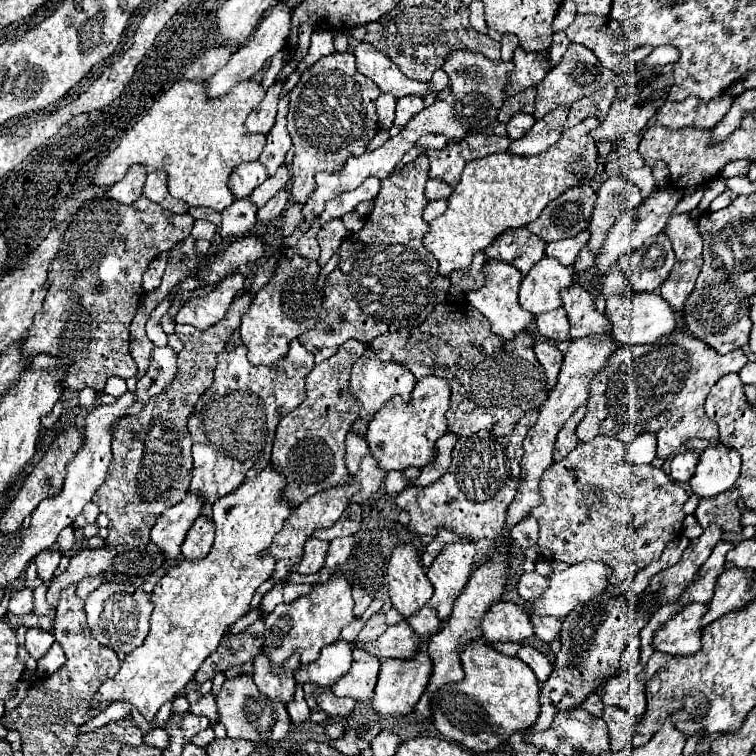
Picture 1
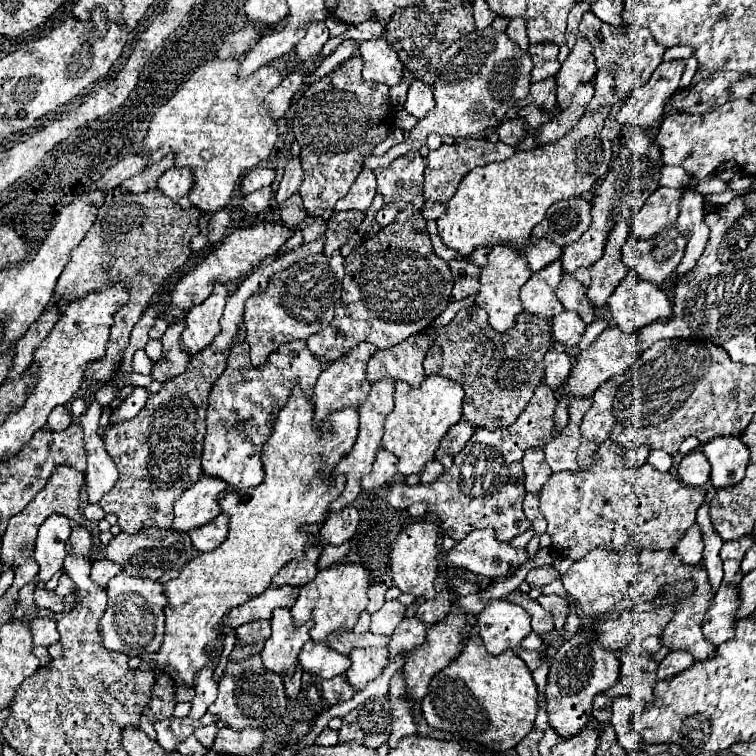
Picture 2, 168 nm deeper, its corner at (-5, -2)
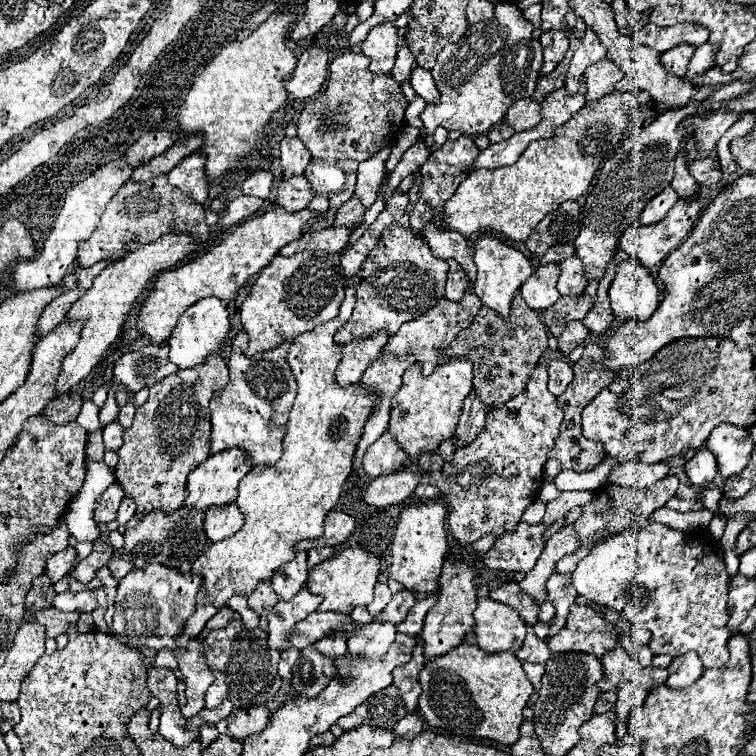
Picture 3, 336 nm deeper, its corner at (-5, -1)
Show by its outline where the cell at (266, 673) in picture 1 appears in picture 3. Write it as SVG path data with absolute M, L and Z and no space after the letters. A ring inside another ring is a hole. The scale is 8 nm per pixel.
M300 589L292 601L278 601L268 615L268 645L274 649L288 649L288 633L290 629L306 619L308 613L316 611L322 603L322 597L308 593L308 589Z

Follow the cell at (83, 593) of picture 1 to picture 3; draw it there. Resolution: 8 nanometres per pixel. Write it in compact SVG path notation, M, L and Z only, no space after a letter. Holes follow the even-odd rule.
M114 557L112 561L110 561L110 571L112 571L112 575L116 577L116 579L120 579L120 577L126 577L132 569L134 569L134 565L130 563L130 561L124 561L122 557Z

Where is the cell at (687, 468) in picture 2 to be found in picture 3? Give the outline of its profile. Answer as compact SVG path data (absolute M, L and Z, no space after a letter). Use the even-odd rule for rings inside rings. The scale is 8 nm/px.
M702 447L688 463L686 463L686 475L690 477L692 485L696 487L706 487L712 483L712 479L718 473L718 463L716 457L710 449Z

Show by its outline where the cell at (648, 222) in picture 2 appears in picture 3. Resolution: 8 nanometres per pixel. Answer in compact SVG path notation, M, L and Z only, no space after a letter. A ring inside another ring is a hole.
M668 185L660 195L656 195L644 209L642 209L642 215L640 215L640 223L642 225L652 225L652 223L658 223L662 221L668 211L674 207L674 203L678 201L680 197L676 197L676 191Z

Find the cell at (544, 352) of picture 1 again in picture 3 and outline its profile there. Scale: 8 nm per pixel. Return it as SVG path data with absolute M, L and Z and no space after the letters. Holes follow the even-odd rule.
M550 361L548 365L548 391L552 395L560 395L566 391L572 381L572 367L566 361Z

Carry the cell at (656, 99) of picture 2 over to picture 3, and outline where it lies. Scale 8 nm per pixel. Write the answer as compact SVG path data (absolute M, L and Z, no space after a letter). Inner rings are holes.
M680 43L668 51L662 53L662 65L666 67L668 73L672 75L678 75L678 77L684 77L686 73L686 67L690 63L690 57L694 55L696 47L694 45L688 45L688 43Z

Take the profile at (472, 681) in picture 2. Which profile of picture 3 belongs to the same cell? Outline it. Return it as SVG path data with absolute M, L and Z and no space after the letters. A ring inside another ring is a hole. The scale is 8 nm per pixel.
M472 631L466 633L464 641L450 649L448 653L428 661L422 671L420 671L420 685L422 685L422 695L420 695L420 713L428 721L428 725L438 727L448 731L450 735L462 737L462 739L472 739L472 737L484 737L490 741L496 741L500 745L512 745L520 733L520 723L524 721L522 709L526 701L532 695L532 683L528 681L520 659L510 653L486 653L476 645L476 637Z

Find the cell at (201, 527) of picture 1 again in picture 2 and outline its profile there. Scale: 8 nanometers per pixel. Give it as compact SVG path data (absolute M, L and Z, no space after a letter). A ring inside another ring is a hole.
M222 512L216 520L212 520L208 526L200 526L190 532L192 544L198 552L208 552L218 548L228 534L228 516Z

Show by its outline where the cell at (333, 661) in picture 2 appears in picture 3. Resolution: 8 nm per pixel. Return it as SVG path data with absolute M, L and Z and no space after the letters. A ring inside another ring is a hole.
M336 631L336 633L332 633L332 637L322 637L322 639L316 641L314 645L316 645L326 657L336 659L336 657L342 657L342 655L346 653L346 639L348 639L348 637L344 637L344 633Z

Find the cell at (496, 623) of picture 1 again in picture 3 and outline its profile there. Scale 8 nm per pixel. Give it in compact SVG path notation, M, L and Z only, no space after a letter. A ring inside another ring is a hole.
M490 597L478 599L474 619L478 647L484 649L486 653L492 651L516 653L526 637L526 623L518 617L518 613L512 607L498 603Z

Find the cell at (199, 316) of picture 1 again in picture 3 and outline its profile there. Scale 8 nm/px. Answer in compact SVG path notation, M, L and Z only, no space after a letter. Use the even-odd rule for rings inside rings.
M216 297L202 299L182 313L182 317L168 341L170 343L168 359L174 365L178 365L180 369L192 369L196 365L202 365L208 355L214 355L216 351L222 349L222 343L226 341L228 331L230 331L230 321L228 321L228 311L222 305L222 301Z

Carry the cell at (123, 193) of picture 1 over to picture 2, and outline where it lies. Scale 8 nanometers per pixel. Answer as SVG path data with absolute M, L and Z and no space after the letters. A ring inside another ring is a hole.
M170 154L170 156L164 156L160 162L156 162L156 164L152 164L152 166L146 166L140 174L124 180L120 188L124 188L124 190L130 192L130 194L142 194L142 192L148 192L148 190L156 188L158 178L160 178L168 168L172 168L172 160L174 160L172 154Z

